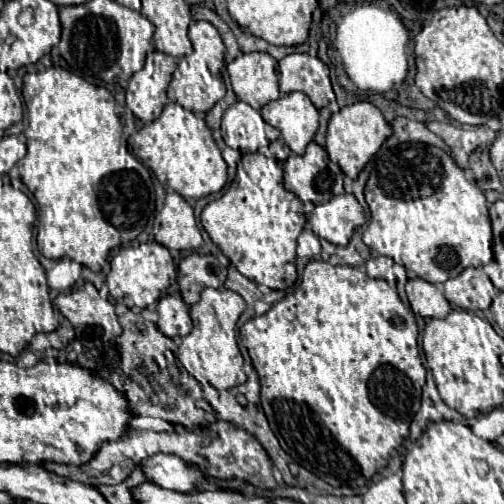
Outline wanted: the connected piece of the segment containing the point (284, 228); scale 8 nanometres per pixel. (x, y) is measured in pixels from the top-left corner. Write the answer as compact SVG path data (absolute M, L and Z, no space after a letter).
M259 152L245 154L237 170L241 170L239 178L231 182L227 192L203 208L201 224L245 278L273 290L287 290L297 280L295 246L305 226L303 204L299 210L299 198L285 190L283 168L275 158Z

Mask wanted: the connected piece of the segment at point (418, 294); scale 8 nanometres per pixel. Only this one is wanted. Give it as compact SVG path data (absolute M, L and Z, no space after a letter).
M413 278L407 282L405 290L409 305L416 315L443 318L451 310L451 304L443 296L443 288L439 284Z

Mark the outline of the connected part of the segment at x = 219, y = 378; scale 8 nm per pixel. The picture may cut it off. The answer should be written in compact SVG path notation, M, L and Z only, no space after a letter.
M205 288L201 292L201 300L191 306L193 330L185 338L181 338L179 360L185 370L199 382L201 378L205 378L213 388L227 390L247 380L243 372L243 356L239 352L235 334L237 320L245 308L245 300L237 292L231 292L227 288Z

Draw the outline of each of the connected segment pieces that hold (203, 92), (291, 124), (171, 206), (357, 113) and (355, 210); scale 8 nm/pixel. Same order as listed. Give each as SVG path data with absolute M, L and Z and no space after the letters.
M191 22L189 40L193 46L193 53L179 58L167 94L169 94L169 100L179 102L183 108L191 112L197 112L197 114L209 112L215 106L215 102L221 100L226 94L221 73L225 66L225 46L217 28L211 22Z
M291 92L261 108L263 120L275 126L295 154L303 154L319 128L319 111L307 94Z
M167 192L165 206L159 212L155 224L159 224L159 228L153 228L155 240L159 244L163 244L165 248L169 248L169 250L195 250L195 248L199 248L203 244L203 238L201 238L201 232L197 228L191 204L183 196L179 196L177 192Z
M355 102L351 106L343 106L337 114L331 116L329 128L327 128L327 154L329 158L339 164L339 168L349 176L357 178L357 174L363 170L363 166L369 162L369 158L381 148L385 138L391 136L391 126L383 118L381 110L373 106L371 102Z
M341 194L325 204L317 204L309 214L309 224L319 238L345 246L355 228L365 224L365 212L353 194Z

